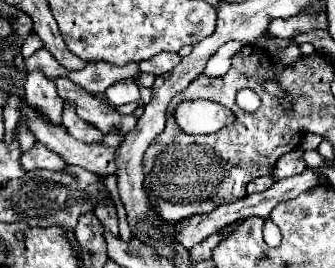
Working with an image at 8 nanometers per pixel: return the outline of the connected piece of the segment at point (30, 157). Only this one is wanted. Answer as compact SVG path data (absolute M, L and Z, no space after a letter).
M35 142L33 148L23 152L19 162L21 162L21 166L25 170L39 170L39 168L45 168L45 170L63 170L63 166L67 166L65 160L59 154L51 152L41 142Z

